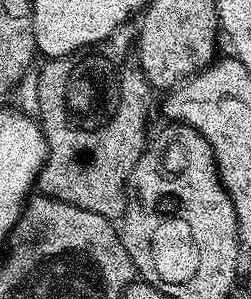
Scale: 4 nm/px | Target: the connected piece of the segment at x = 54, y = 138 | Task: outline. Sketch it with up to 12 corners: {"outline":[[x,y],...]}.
{"outline":[[125,25],[35,80],[43,194],[123,220],[148,78]]}

